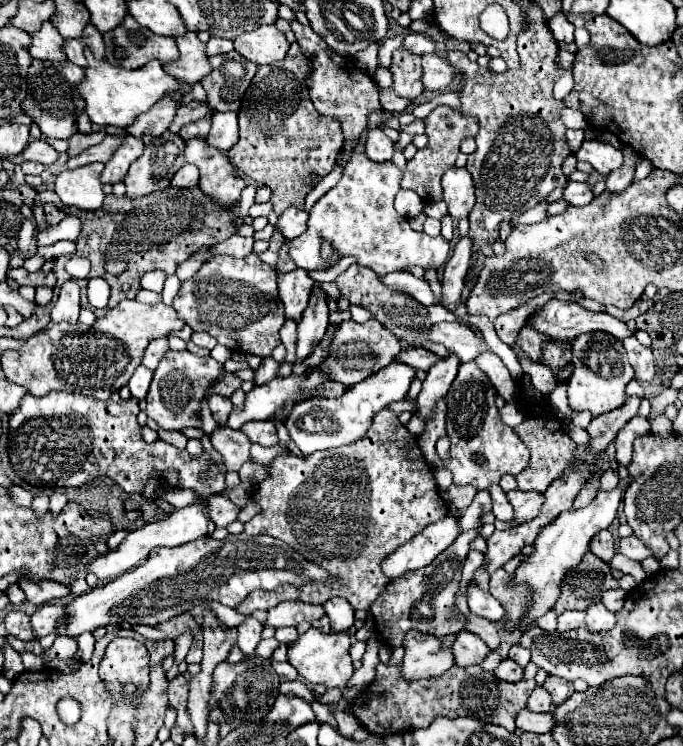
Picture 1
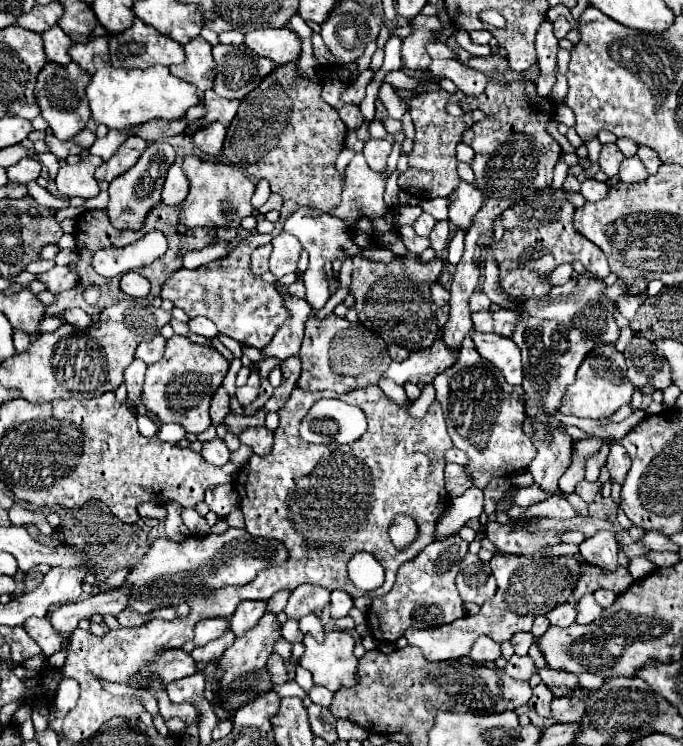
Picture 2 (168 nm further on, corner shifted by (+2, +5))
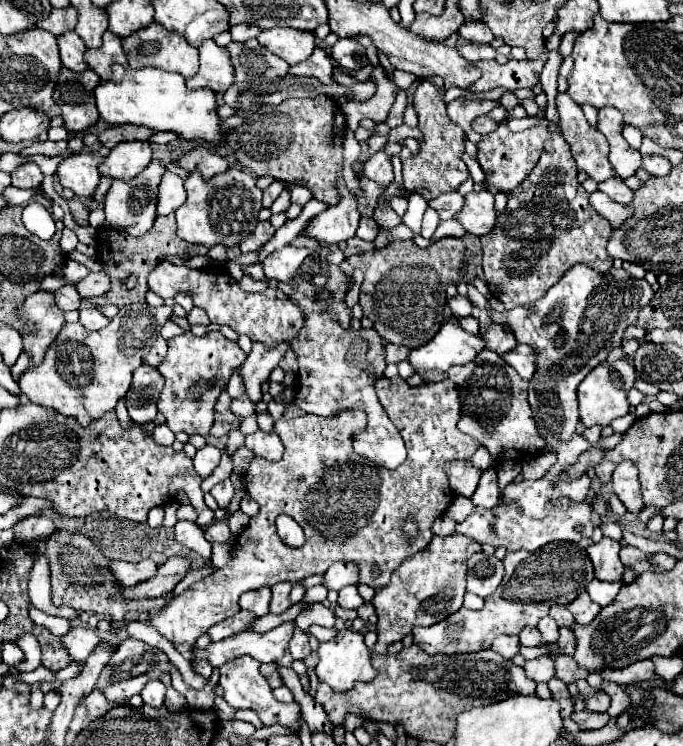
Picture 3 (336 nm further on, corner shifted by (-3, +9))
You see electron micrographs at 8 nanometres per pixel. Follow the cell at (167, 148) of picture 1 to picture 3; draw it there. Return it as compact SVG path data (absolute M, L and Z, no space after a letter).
M152 159L152 163L140 173L136 175L132 181L124 181L124 179L114 179L110 191L104 195L104 211L106 211L106 221L104 227L112 227L112 229L124 229L128 235L140 237L146 231L152 229L152 223L156 219L156 203L158 203L158 185L160 179L166 171L164 161L160 159Z

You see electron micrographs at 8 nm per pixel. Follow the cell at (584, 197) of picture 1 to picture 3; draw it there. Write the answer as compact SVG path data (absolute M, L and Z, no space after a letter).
M612 177L604 183L598 183L598 191L606 193L612 201L622 205L628 205L632 201L632 189L628 189L620 177Z

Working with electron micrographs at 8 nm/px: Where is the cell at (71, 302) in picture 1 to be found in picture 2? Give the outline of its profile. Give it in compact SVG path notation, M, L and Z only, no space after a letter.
M67 309L65 311L65 321L75 325L75 327L79 327L79 329L87 329L93 323L91 317L83 309Z

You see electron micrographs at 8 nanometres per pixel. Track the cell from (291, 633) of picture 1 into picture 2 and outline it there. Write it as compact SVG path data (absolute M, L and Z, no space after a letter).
M285 621L281 627L281 637L287 639L289 643L301 643L303 641L303 633L299 631L299 621Z

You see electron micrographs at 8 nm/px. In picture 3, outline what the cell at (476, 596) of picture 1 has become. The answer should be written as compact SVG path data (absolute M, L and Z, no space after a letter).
M480 551L468 557L466 567L468 567L466 591L476 593L480 597L488 597L498 589L504 575L504 567L500 559L496 559L494 555L488 557Z

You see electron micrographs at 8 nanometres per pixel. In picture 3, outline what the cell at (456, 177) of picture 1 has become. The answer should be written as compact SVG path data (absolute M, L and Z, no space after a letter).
M482 189L480 193L470 191L464 197L464 207L460 213L456 213L456 221L462 223L462 227L476 235L488 235L496 223L496 211L494 211L494 195Z

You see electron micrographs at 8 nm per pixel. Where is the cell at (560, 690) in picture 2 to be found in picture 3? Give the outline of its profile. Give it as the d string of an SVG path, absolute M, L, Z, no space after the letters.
M556 655L554 665L556 665L556 677L562 679L564 683L574 683L578 679L588 677L588 669L580 669L568 655Z

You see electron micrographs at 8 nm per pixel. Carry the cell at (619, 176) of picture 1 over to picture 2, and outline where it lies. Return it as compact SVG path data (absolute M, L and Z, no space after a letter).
M639 155L623 159L621 169L619 169L619 179L623 183L637 183L637 181L643 181L647 177L649 177L649 173L647 173L643 161L639 159Z

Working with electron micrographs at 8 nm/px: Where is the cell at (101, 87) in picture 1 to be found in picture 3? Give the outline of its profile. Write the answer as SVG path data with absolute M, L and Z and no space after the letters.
M114 65L114 77L94 89L100 117L110 125L144 125L154 131L174 131L182 139L204 139L220 143L220 117L216 115L216 97L212 89L188 89L184 77L154 67L120 67Z

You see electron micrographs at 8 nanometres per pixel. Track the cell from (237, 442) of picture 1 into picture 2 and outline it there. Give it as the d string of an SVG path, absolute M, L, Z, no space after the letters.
M215 437L213 441L203 443L201 457L203 457L207 463L211 463L211 465L221 467L221 465L225 465L225 463L229 461L229 449L225 447L225 443L223 443L219 437Z

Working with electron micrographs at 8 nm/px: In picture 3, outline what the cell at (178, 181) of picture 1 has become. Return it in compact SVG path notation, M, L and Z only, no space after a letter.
M166 171L158 189L158 215L174 213L186 201L184 179L172 171Z

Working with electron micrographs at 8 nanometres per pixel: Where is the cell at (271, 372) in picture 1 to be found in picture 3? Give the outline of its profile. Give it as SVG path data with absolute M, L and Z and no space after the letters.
M248 395L234 399L232 405L230 405L230 409L232 409L232 413L236 413L238 419L244 419L248 415L254 415L254 405L252 405L252 399Z

